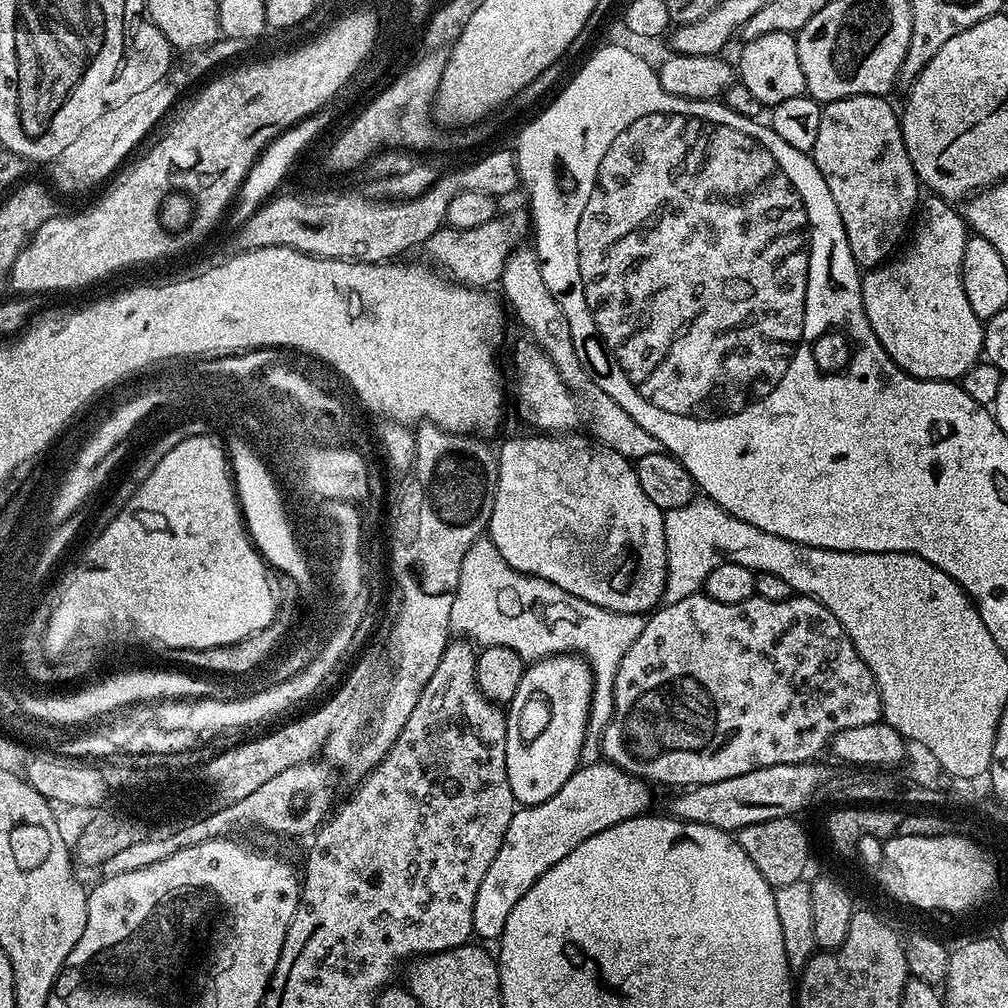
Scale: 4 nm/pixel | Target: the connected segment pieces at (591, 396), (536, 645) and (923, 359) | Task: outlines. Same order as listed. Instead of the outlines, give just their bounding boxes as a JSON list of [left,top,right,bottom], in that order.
[[500,247,662,462],[478,562,644,765],[860,195,984,381]]

